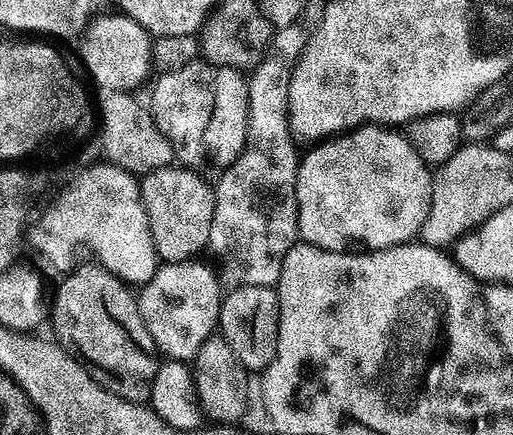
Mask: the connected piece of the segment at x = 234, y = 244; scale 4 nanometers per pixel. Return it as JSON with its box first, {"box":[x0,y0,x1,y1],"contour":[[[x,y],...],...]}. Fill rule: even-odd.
{"box":[207,24,308,287],"contour":[[[299,24],[278,27],[271,35],[267,54],[250,71],[247,143],[235,163],[218,175],[219,183],[216,181],[213,186],[213,228],[209,228],[207,244],[210,253],[231,265],[232,276],[244,286],[274,287],[289,248],[300,241],[298,209],[271,207],[271,202],[294,204],[297,200],[301,154],[295,151],[297,142],[291,132],[289,80],[293,80],[293,68],[307,43],[308,31],[301,27]]]}

